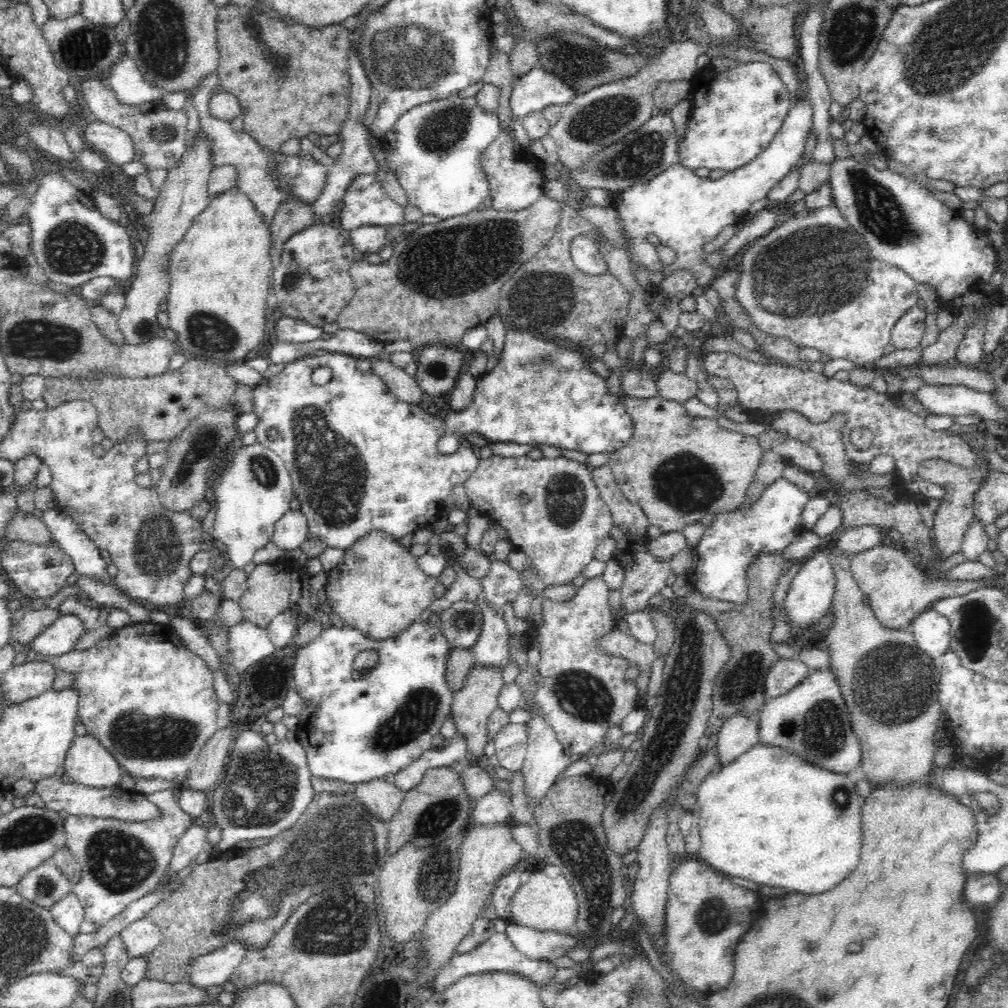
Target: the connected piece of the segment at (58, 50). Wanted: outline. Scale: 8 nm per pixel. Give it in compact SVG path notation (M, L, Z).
M80 14L64 20L49 18L41 25L41 29L58 67L70 76L80 76L84 79L103 78L108 68L124 54L124 46L116 40L114 28L94 24Z

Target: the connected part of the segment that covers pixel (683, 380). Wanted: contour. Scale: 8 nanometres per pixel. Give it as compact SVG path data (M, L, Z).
M665 364L662 366L656 388L661 398L685 403L696 397L697 384L686 377L685 373L672 372Z

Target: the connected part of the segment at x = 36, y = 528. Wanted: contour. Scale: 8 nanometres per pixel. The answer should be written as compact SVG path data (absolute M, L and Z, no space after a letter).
M18 508L14 510L12 524L4 531L14 540L37 541L37 544L46 544L47 541L53 540L44 521L40 521L35 515L24 515Z

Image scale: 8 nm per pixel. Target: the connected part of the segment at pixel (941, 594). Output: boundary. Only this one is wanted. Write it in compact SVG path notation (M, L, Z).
M885 542L869 551L857 552L851 556L851 575L867 596L868 606L885 628L903 628L910 626L912 619L931 608L933 602L954 596L964 596L972 590L986 585L986 579L973 581L931 580L926 572L914 563L913 555L899 544Z

